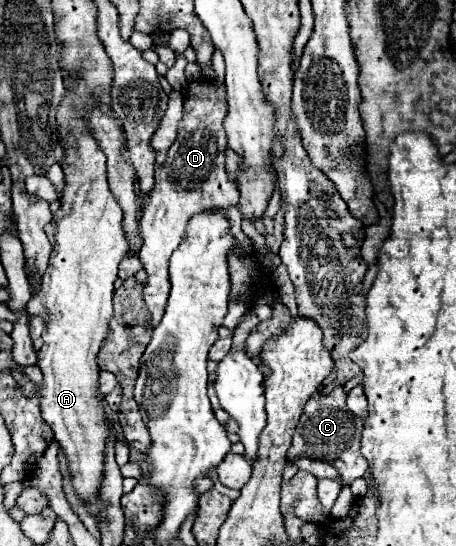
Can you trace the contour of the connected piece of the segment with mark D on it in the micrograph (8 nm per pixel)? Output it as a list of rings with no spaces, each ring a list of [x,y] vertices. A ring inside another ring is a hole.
[[[212,80],[190,82],[188,90],[184,92],[184,116],[178,128],[178,138],[170,146],[166,162],[156,166],[156,184],[146,198],[140,218],[140,234],[144,238],[144,246],[138,252],[138,258],[148,274],[148,280],[144,282],[144,302],[146,310],[150,312],[150,328],[162,320],[170,292],[168,260],[184,240],[188,220],[200,212],[226,210],[236,206],[240,200],[240,190],[228,180],[224,170],[224,118],[224,88],[216,86]]]

